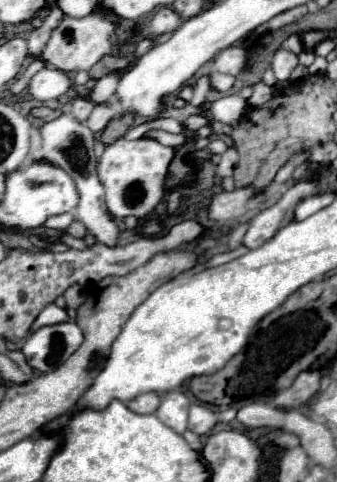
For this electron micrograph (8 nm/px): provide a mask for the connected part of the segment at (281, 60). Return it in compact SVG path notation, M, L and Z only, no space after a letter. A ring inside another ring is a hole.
M280 48L276 54L274 54L274 60L272 60L272 70L276 74L276 78L280 82L288 80L290 78L290 72L298 66L298 56L292 54L290 50L284 50Z

